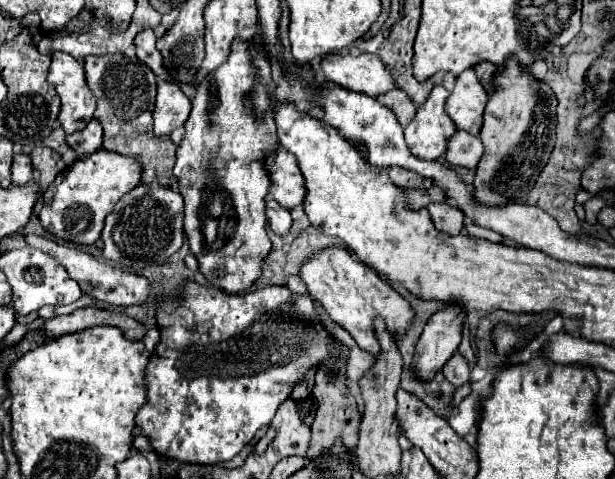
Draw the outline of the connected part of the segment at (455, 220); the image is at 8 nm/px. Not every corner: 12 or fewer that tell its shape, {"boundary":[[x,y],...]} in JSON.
{"boundary":[[447,202],[429,204],[435,228],[449,236],[463,232],[465,214]]}

